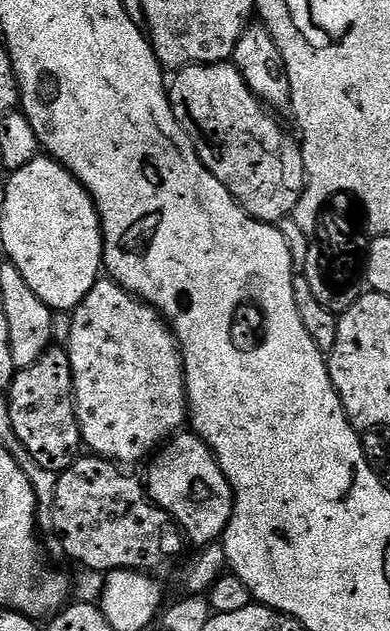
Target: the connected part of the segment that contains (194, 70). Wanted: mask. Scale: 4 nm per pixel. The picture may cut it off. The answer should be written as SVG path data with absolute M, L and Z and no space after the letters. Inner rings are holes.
M224 63L222 65L190 65L184 69L178 70L174 74L175 77L169 81L169 96L171 106L177 115L177 119L181 123L184 131L191 136L195 144L195 150L199 158L205 163L207 170L216 177L219 182L229 191L229 195L233 195L233 199L239 204L248 215L257 218L259 221L268 223L283 223L283 221L294 214L295 208L299 205L299 200L304 191L307 190L307 172L305 171L305 163L303 162L303 151L298 140L295 141L274 121L272 114L265 108L263 102L258 101L253 95L253 91L249 91L249 87L245 83L245 79L241 75L241 71L237 71L234 64Z

